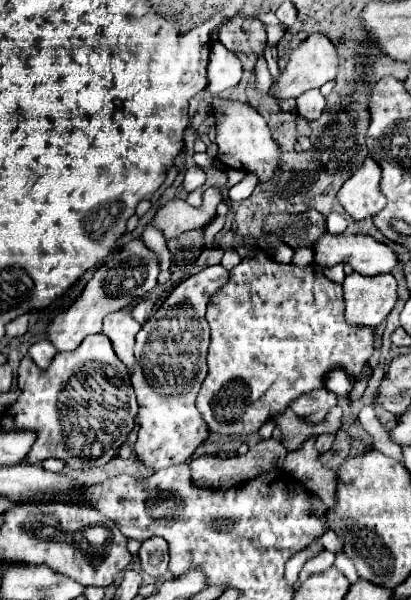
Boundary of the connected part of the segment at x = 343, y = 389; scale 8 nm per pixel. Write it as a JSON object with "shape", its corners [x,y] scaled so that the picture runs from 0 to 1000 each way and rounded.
{"shape":[[[813,615],[813,618],[803,618],[798,625],[793,625],[798,632],[793,632],[793,648],[803,648],[803,652],[818,652],[822,655],[822,662],[847,662],[847,652],[856,648],[856,635],[847,632],[847,625],[842,622],[832,622],[832,618],[822,618],[822,615]]]}

